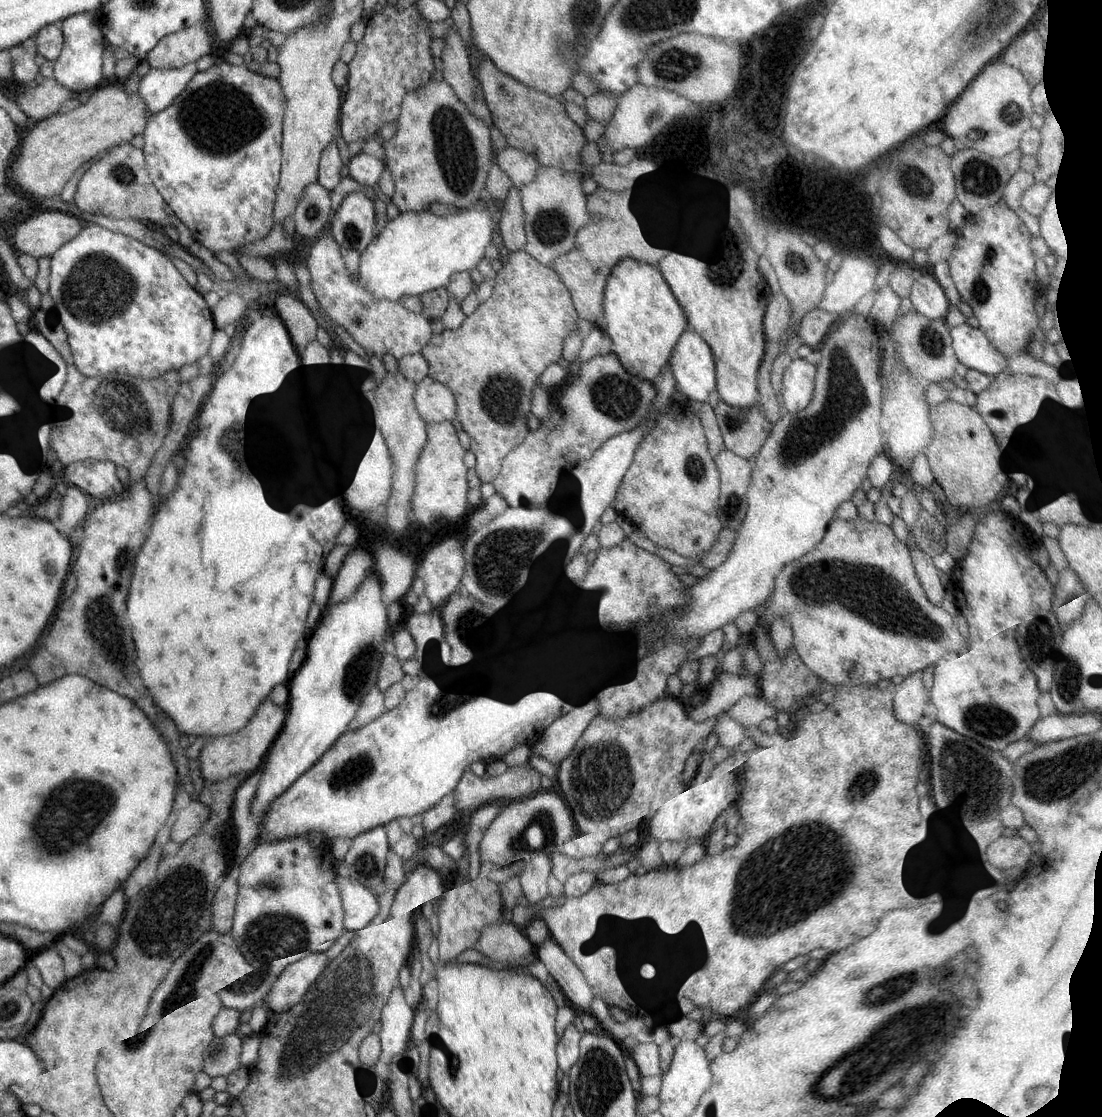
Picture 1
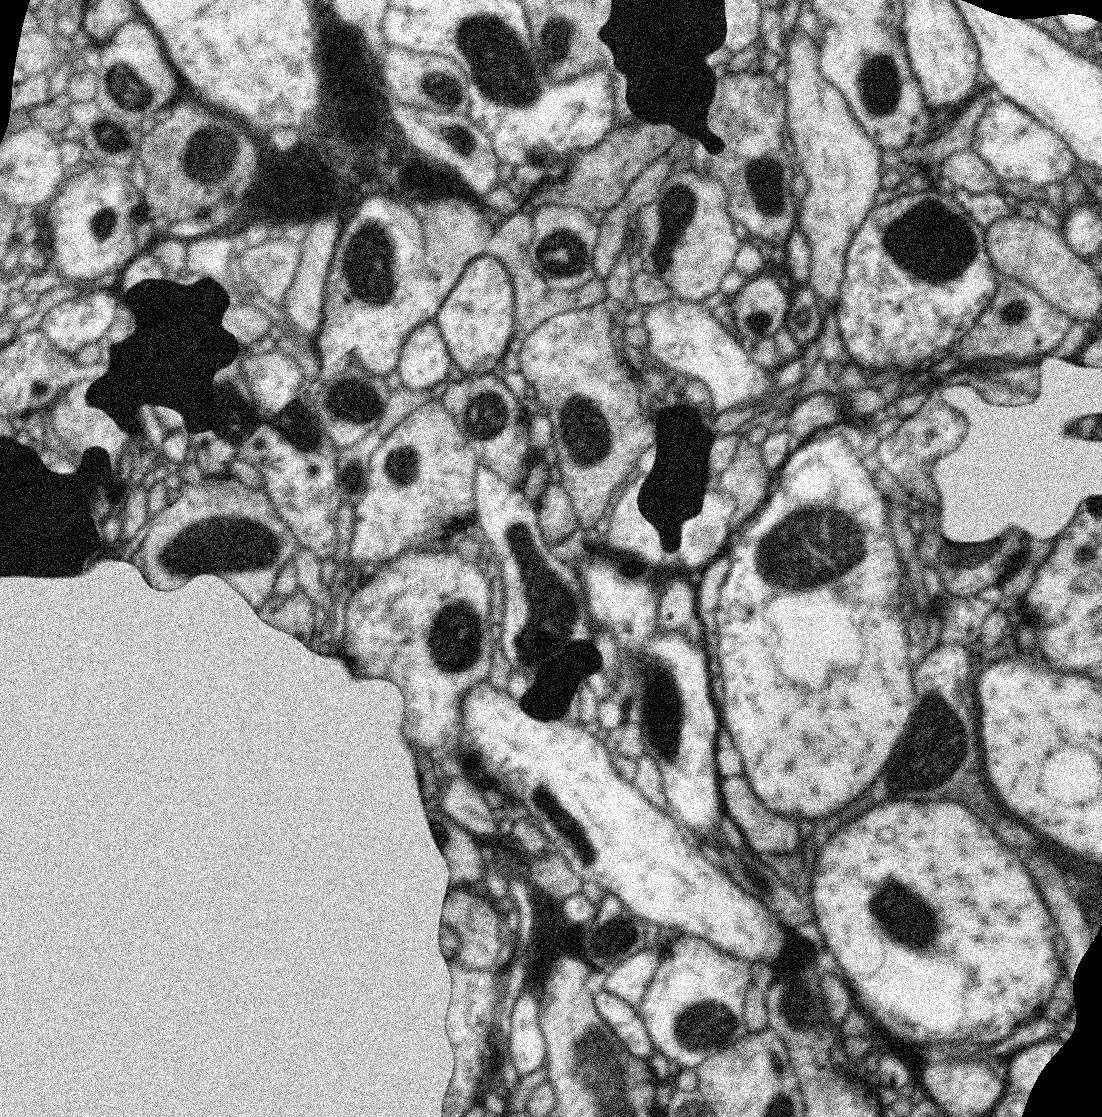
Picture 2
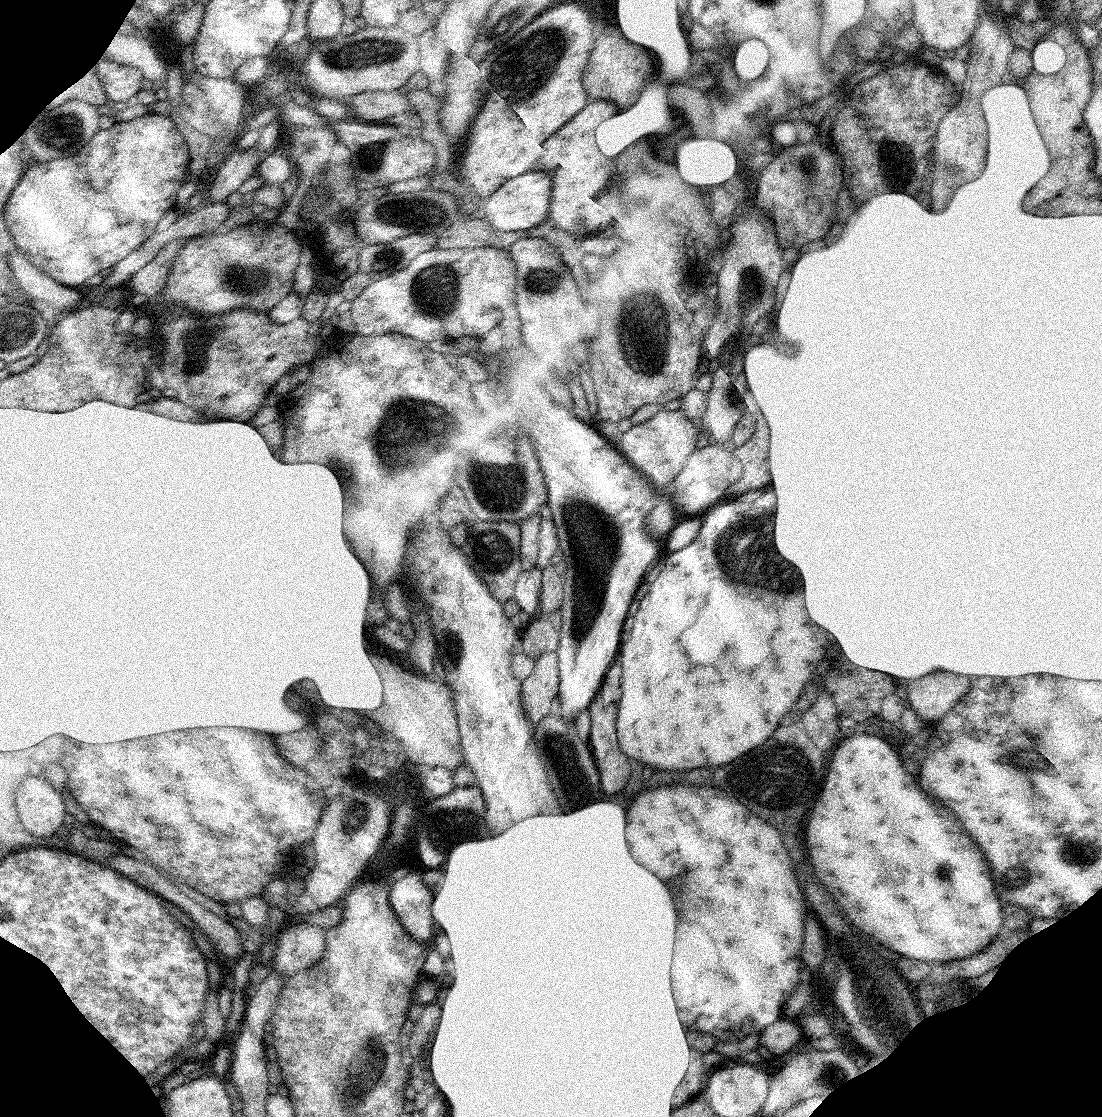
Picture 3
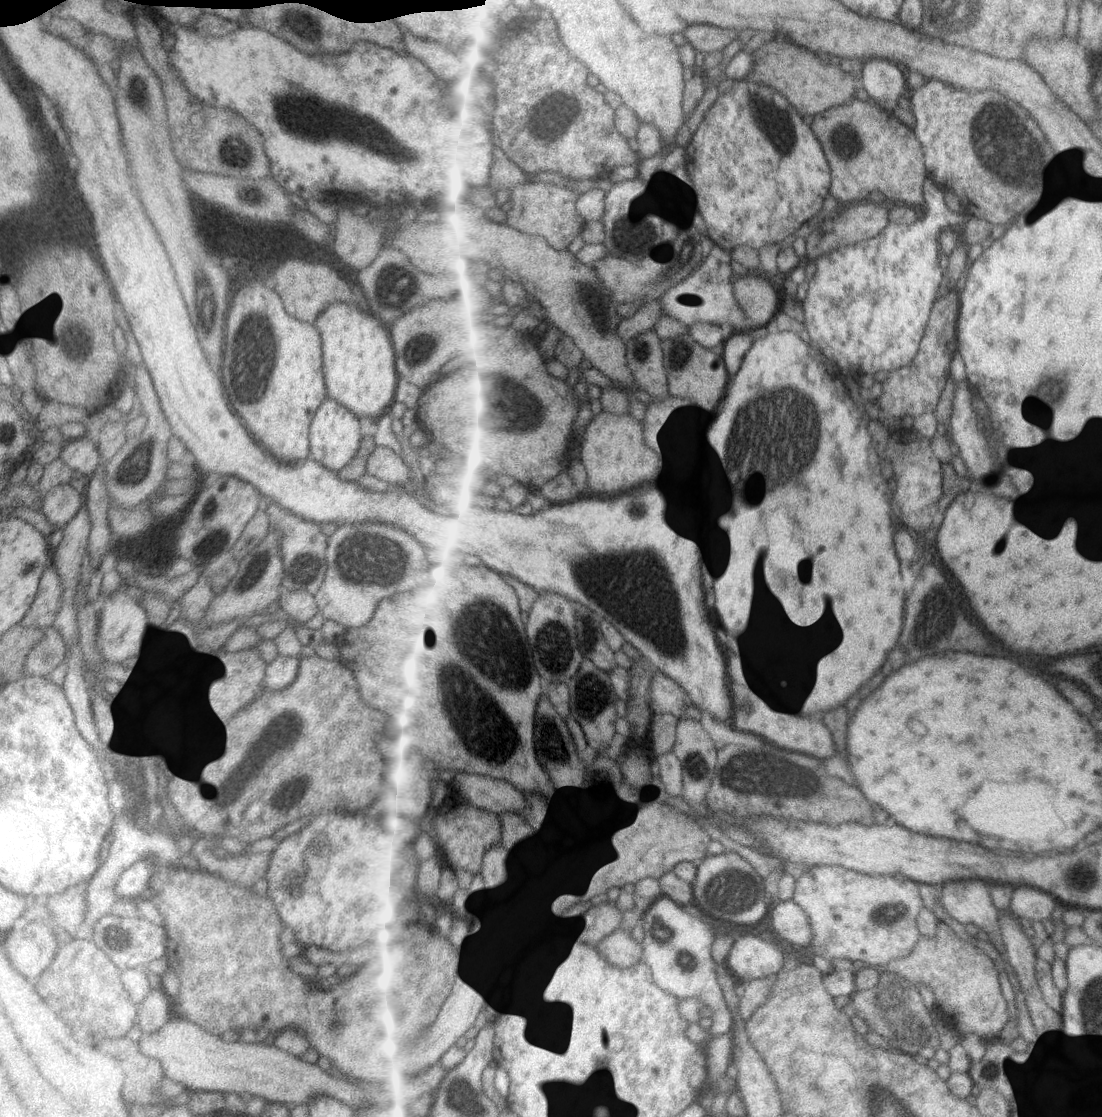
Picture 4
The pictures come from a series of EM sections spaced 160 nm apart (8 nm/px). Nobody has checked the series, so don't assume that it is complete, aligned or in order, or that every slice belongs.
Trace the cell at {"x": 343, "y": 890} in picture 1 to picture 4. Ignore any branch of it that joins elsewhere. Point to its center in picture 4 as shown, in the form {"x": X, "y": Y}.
{"x": 788, "y": 920}

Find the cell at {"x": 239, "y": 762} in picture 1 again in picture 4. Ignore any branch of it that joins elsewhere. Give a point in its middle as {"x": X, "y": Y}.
{"x": 762, "y": 715}

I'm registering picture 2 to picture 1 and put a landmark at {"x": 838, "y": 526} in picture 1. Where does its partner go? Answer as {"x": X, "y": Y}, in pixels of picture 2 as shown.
{"x": 240, "y": 488}

